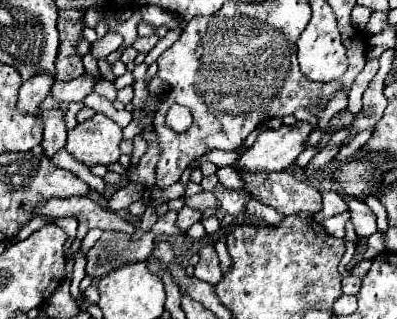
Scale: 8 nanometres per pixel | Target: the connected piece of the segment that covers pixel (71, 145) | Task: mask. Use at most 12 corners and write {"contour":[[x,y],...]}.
{"contour":[[97,113],[67,131],[81,163],[119,159],[121,127]]}

